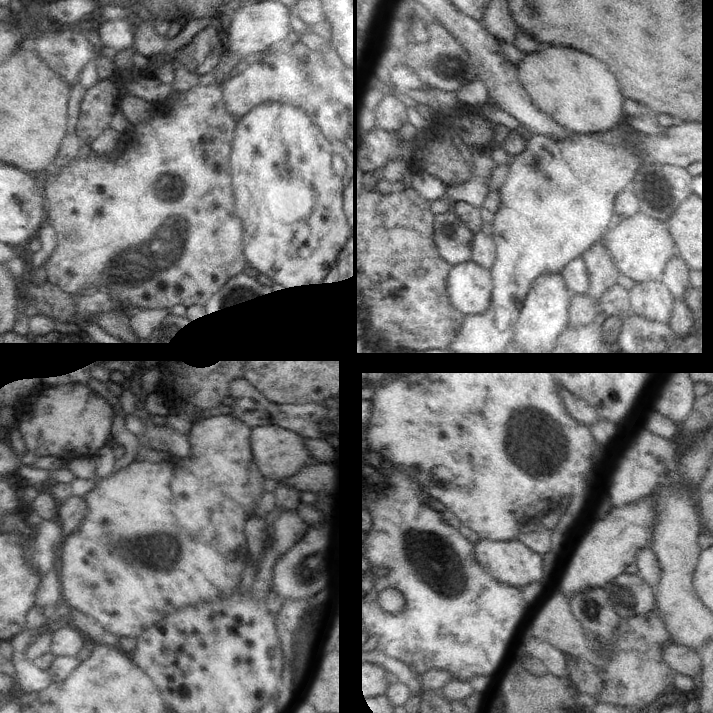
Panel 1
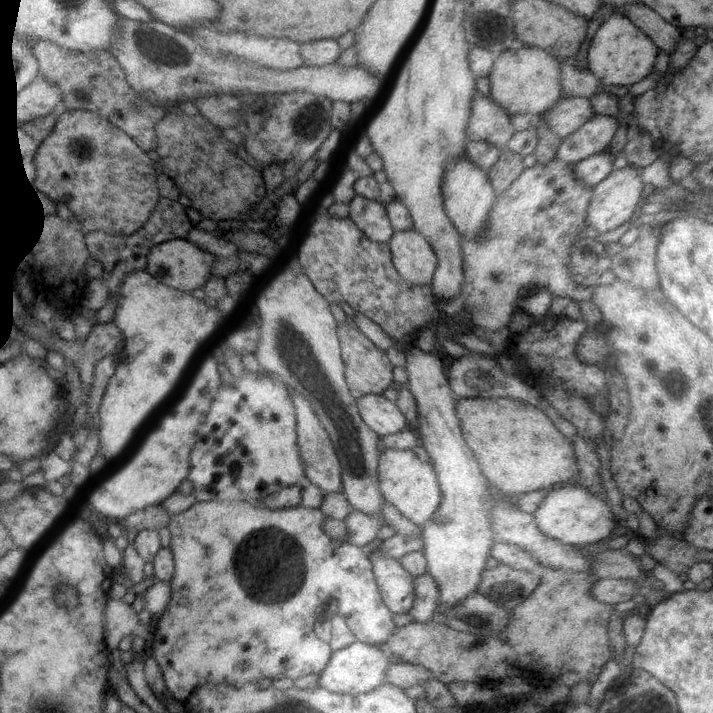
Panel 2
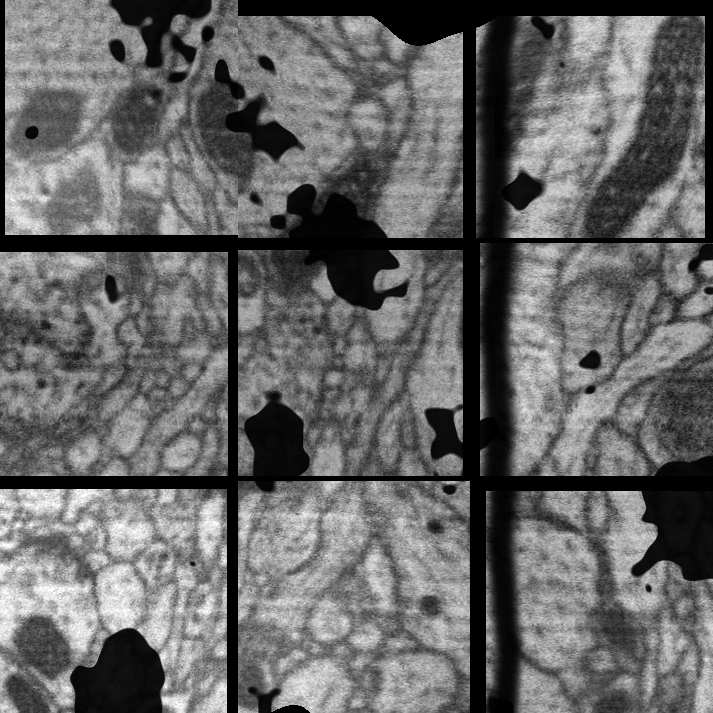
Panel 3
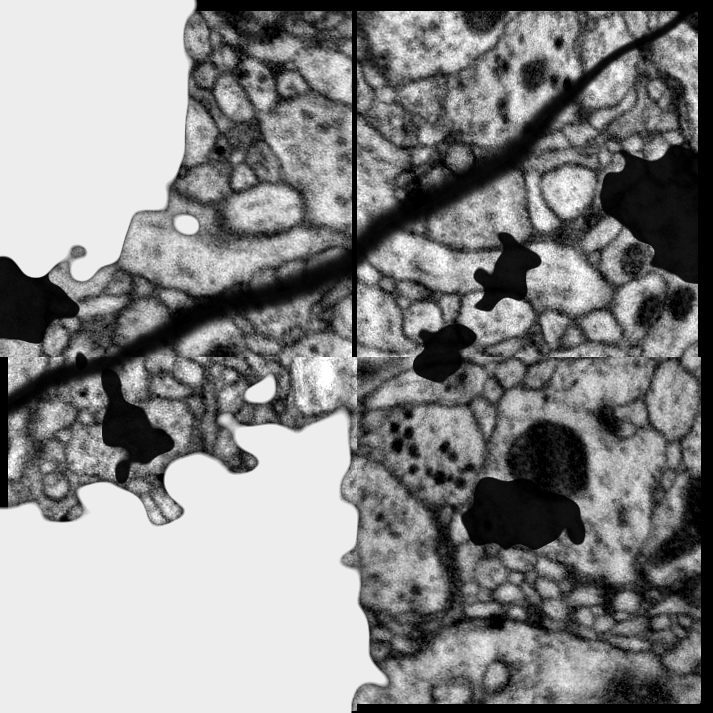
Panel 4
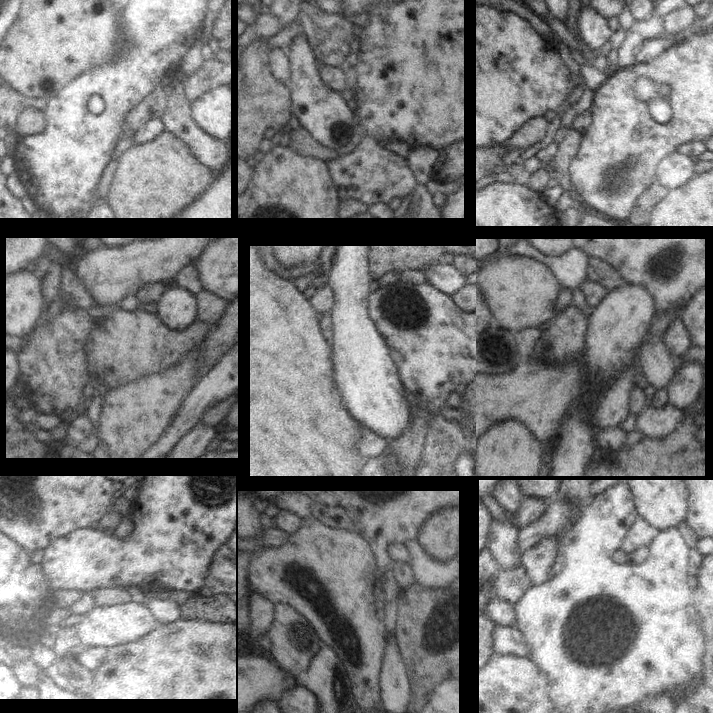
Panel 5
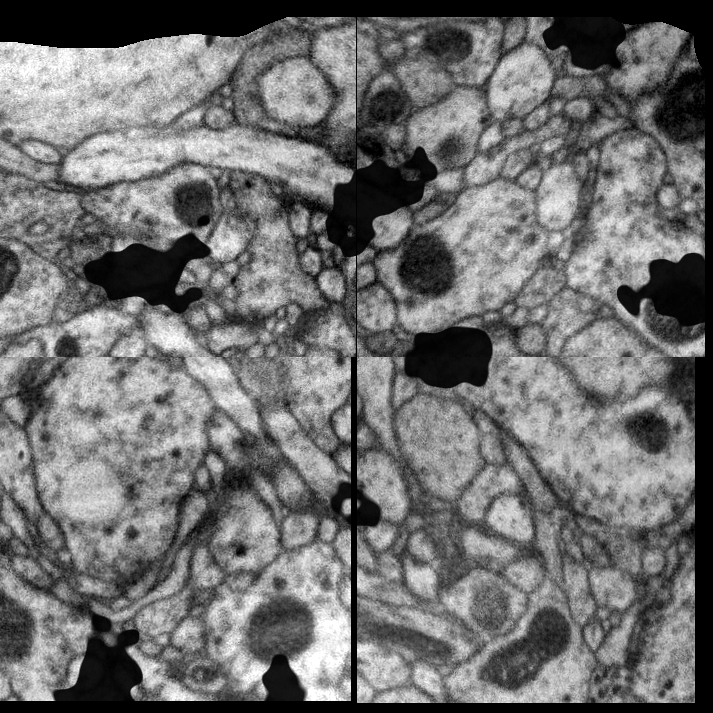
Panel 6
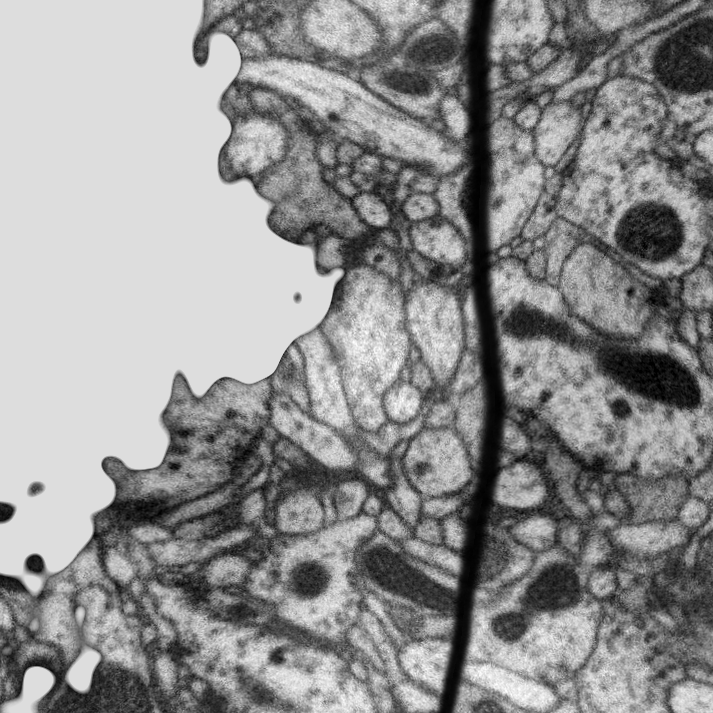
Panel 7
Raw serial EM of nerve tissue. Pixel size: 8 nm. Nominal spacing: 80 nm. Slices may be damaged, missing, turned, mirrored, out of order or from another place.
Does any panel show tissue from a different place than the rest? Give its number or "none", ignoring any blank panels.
3

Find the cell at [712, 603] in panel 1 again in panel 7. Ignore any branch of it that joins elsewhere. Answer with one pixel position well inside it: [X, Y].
[515, 490]

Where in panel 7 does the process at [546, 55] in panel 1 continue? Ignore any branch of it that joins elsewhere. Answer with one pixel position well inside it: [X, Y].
[337, 25]

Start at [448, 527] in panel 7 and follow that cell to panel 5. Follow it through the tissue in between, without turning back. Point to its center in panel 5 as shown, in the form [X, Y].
[302, 705]

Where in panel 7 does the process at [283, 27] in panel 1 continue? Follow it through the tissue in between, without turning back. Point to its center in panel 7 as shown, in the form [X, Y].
[558, 129]

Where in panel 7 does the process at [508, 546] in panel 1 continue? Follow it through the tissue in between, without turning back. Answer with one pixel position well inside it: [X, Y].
[438, 666]

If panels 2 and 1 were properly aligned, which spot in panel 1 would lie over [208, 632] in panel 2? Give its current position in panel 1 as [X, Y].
[444, 430]

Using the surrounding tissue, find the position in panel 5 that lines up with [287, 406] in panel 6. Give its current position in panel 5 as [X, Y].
[165, 383]

